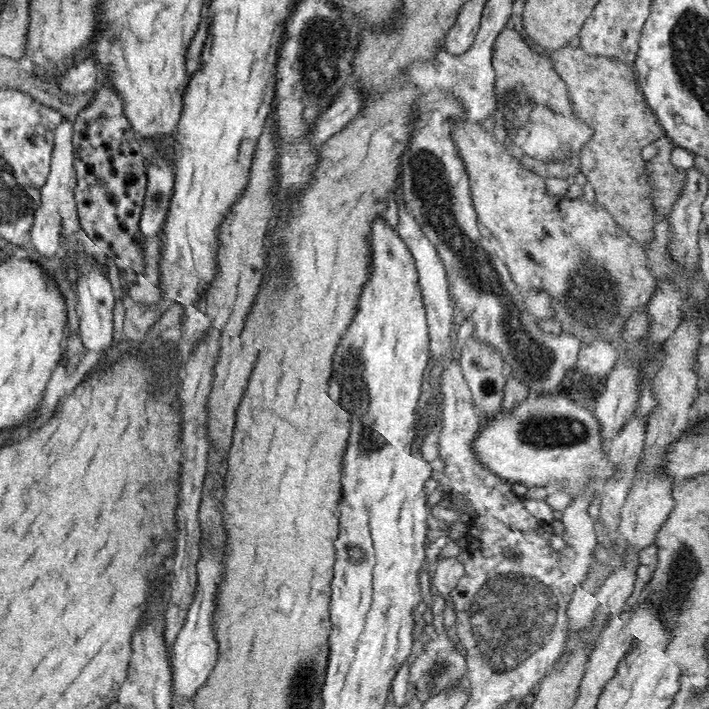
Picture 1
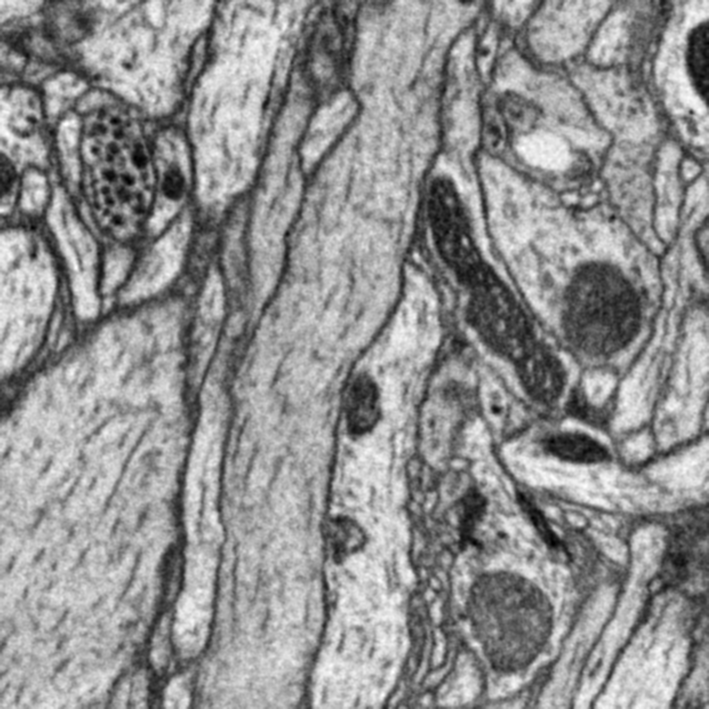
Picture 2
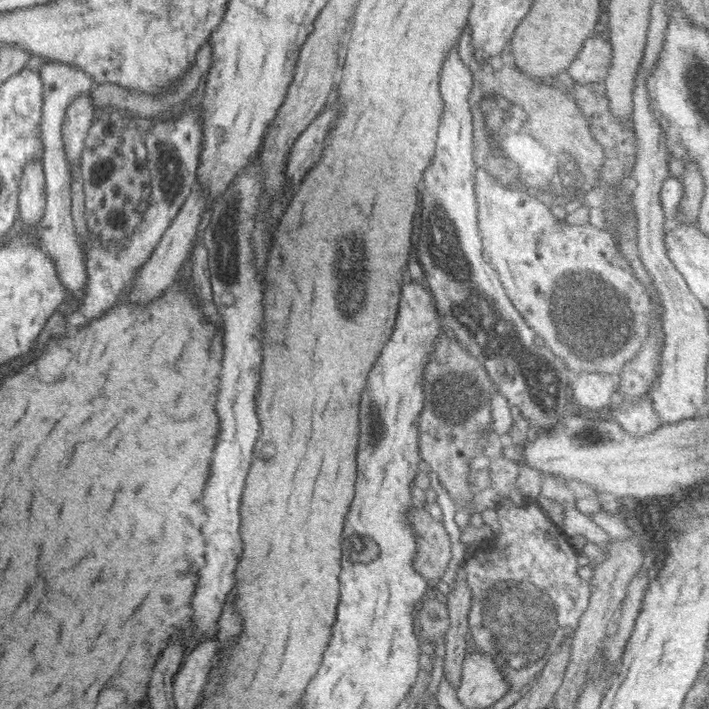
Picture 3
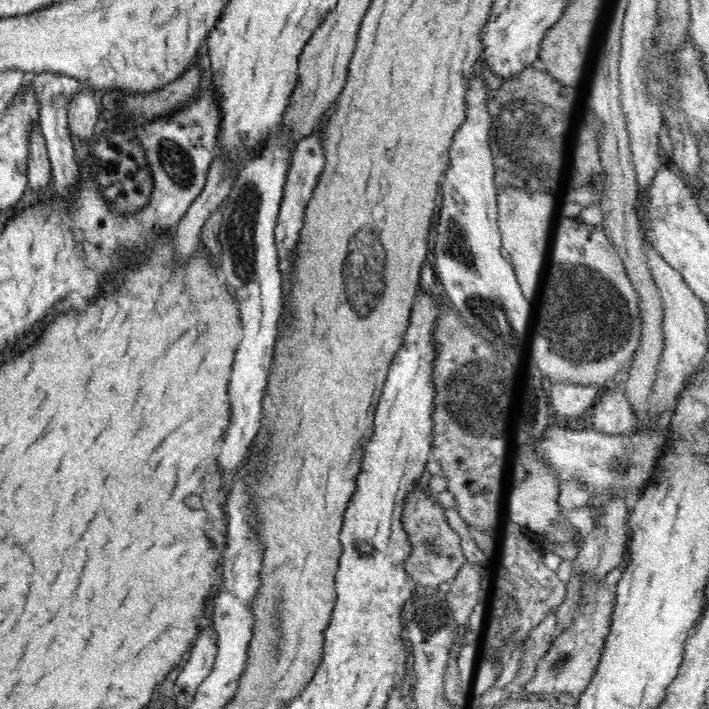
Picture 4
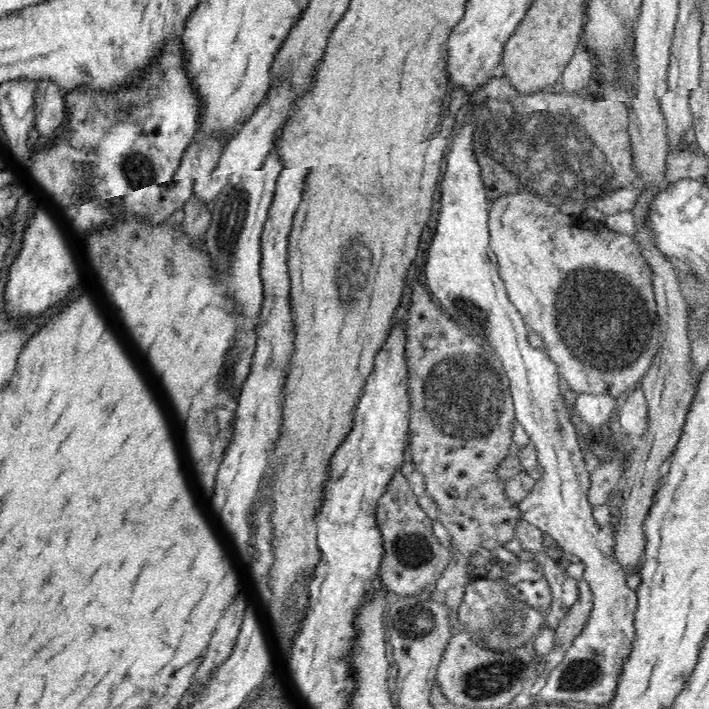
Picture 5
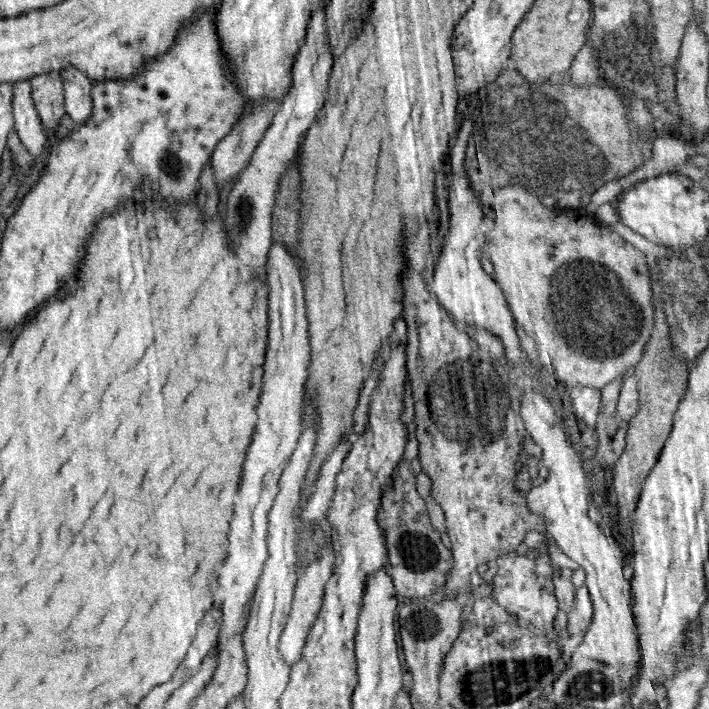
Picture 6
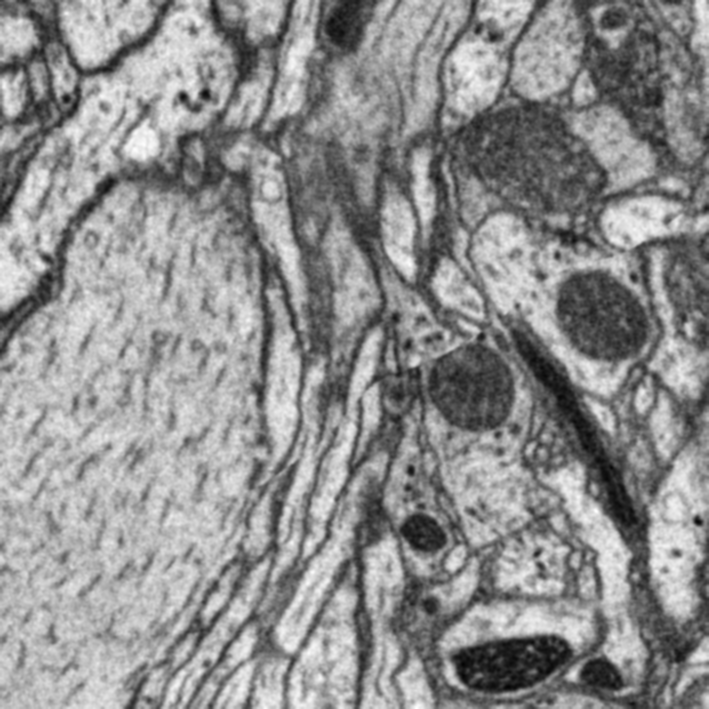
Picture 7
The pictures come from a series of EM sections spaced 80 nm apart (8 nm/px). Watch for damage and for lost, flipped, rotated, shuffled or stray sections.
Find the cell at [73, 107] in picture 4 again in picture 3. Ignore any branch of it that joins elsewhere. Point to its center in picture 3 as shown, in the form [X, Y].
[78, 122]

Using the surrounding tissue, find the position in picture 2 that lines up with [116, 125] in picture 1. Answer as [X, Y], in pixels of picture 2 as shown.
[122, 121]

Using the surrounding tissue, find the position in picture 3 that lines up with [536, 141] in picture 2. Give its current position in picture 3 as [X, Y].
[523, 147]

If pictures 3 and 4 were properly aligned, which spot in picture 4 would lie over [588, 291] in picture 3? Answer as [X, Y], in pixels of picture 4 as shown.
[578, 287]

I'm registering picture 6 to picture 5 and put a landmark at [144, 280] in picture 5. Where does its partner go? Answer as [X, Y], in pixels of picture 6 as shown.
[160, 277]

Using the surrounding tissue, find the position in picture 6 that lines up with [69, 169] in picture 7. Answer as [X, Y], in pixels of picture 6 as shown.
[82, 166]

